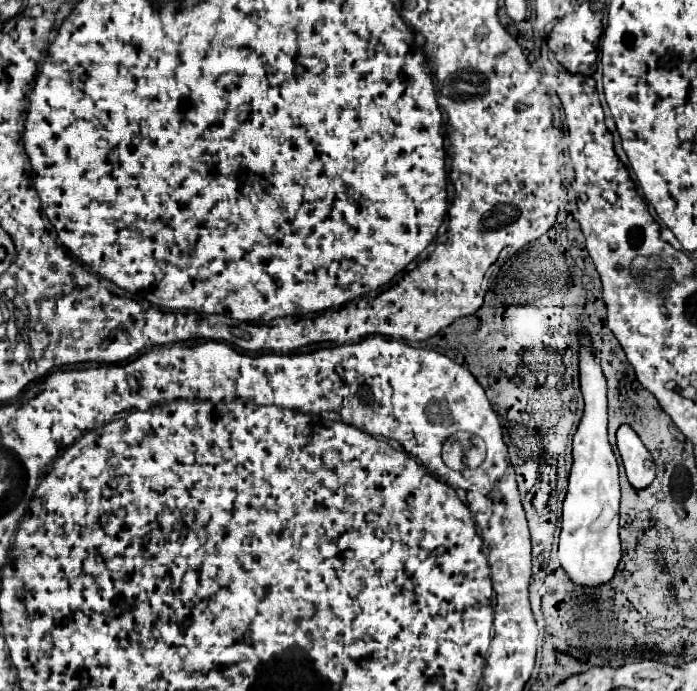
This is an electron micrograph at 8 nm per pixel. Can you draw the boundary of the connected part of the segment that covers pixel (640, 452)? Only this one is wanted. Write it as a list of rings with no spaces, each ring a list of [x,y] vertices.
[[[621,424],[617,430],[617,448],[623,458],[623,466],[627,472],[627,478],[633,488],[647,488],[653,482],[655,476],[655,464],[637,436],[637,432],[629,424]]]

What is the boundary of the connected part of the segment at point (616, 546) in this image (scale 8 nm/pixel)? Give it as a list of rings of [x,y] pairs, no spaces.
[[[581,328],[577,330],[577,336],[579,336],[579,382],[581,382],[581,394],[585,400],[585,412],[573,436],[573,464],[571,464],[571,474],[569,474],[567,496],[563,502],[559,562],[575,584],[599,586],[613,578],[615,568],[621,558],[621,542],[619,542],[619,528],[617,528],[619,524],[619,468],[617,468],[615,452],[607,436],[607,380],[595,358],[595,344],[593,344],[591,334]]]

